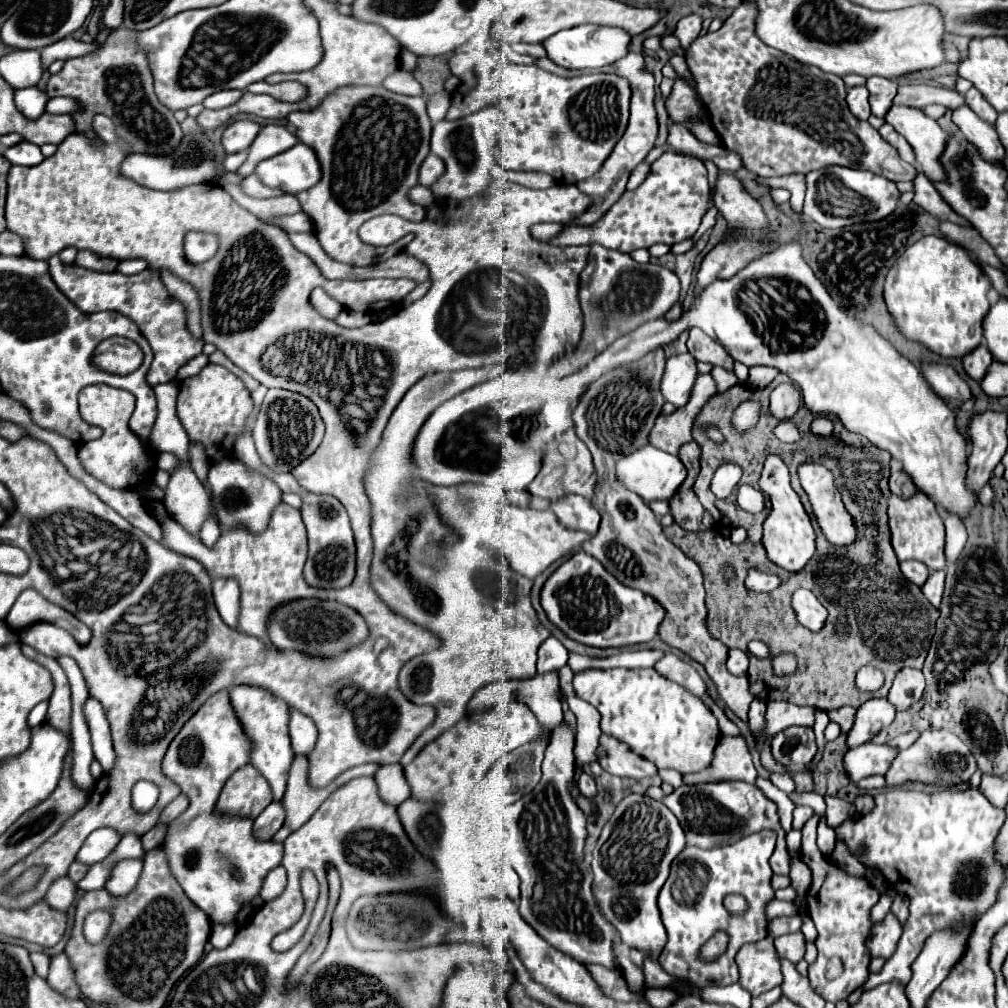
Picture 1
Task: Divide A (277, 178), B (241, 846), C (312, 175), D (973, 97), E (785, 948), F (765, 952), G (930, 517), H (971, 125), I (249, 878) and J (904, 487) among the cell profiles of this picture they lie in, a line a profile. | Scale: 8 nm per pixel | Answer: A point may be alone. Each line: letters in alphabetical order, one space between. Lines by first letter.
A C
B I
D
E
F
G
H
J

